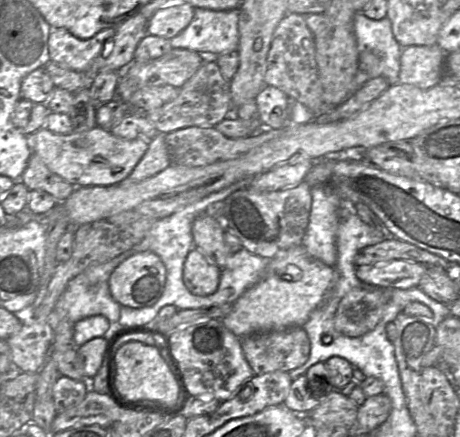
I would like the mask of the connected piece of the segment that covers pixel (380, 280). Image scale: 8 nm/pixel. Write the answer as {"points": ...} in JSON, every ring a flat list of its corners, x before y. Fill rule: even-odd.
{"points":[[390,260,355,269,356,276,365,284,380,288,410,289,418,287,428,271,424,265,406,260]]}

